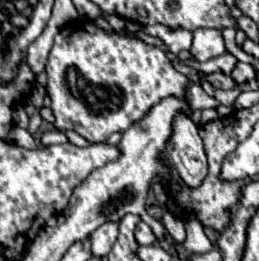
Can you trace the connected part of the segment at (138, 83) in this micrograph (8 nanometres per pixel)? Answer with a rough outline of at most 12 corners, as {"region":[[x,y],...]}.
{"region":[[89,19],[55,35],[53,127],[93,143],[187,77]]}

